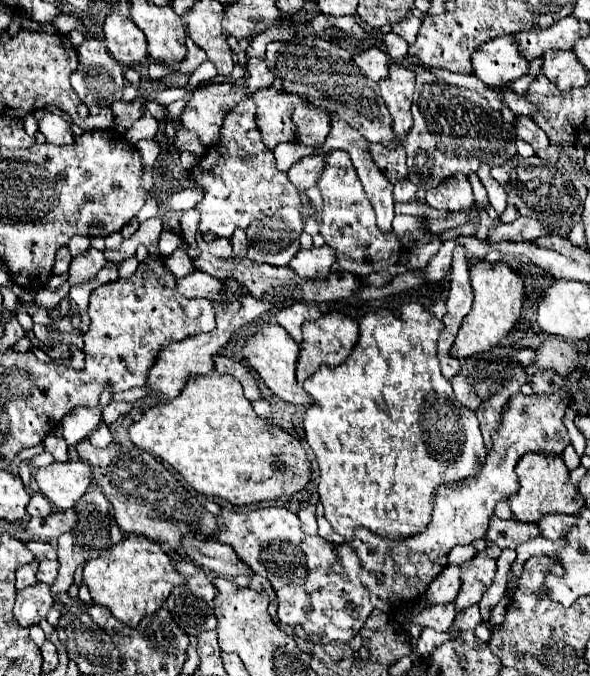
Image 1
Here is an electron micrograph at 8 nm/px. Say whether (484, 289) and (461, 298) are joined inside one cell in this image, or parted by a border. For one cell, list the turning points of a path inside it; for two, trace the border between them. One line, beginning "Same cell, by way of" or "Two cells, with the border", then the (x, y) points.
Two cells, with the border (463, 361), (451, 357), (450, 350), (461, 328), (463, 319), (472, 309), (474, 299), (470, 278), (472, 265)

